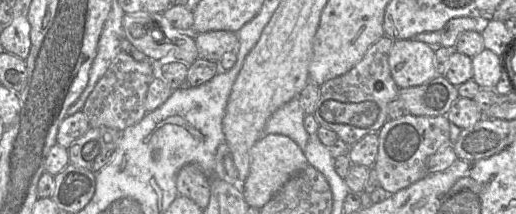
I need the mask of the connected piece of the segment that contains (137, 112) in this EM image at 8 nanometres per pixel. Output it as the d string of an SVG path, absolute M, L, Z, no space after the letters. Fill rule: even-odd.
M121 51L98 80L82 108L90 127L123 131L142 120L147 113L145 98L154 78L153 61L137 61L130 54Z

